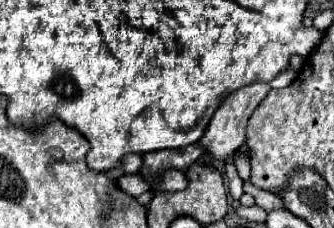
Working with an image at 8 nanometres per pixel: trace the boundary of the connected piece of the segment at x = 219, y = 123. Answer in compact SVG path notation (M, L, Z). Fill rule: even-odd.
M254 82L254 84L248 84L244 88L238 88L236 92L228 94L226 100L220 104L220 108L216 110L210 126L208 126L208 132L204 134L204 138L200 140L200 144L214 156L214 158L226 158L228 154L236 152L244 142L246 142L246 124L252 116L252 112L256 110L256 106L266 98L266 94L270 92L270 84L264 84L264 82Z

